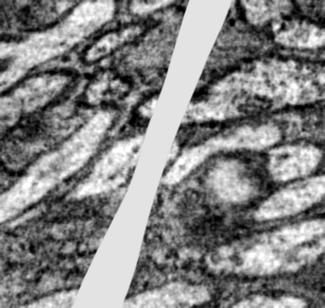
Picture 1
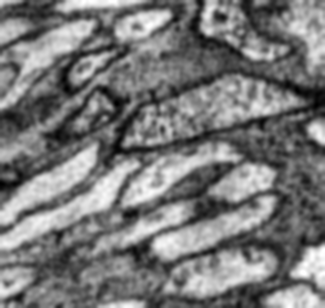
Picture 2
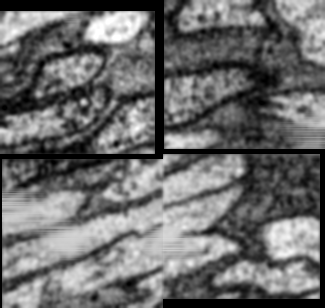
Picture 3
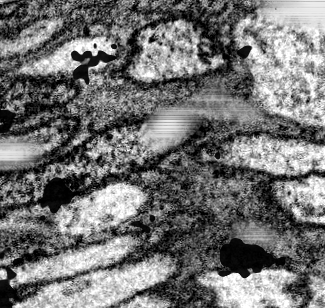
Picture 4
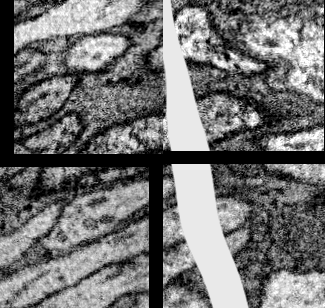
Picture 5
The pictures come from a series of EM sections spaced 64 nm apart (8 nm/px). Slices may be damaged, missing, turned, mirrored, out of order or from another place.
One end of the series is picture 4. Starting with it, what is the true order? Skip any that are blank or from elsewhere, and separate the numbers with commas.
4, 3, 5, 2, 1

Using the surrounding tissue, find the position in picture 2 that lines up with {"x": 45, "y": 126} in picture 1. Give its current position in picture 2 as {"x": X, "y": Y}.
{"x": 55, "y": 146}

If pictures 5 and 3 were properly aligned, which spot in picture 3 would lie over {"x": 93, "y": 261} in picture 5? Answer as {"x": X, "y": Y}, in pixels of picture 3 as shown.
{"x": 162, "y": 213}

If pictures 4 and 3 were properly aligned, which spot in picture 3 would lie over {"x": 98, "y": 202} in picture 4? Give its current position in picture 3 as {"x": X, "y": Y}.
{"x": 130, "y": 169}

